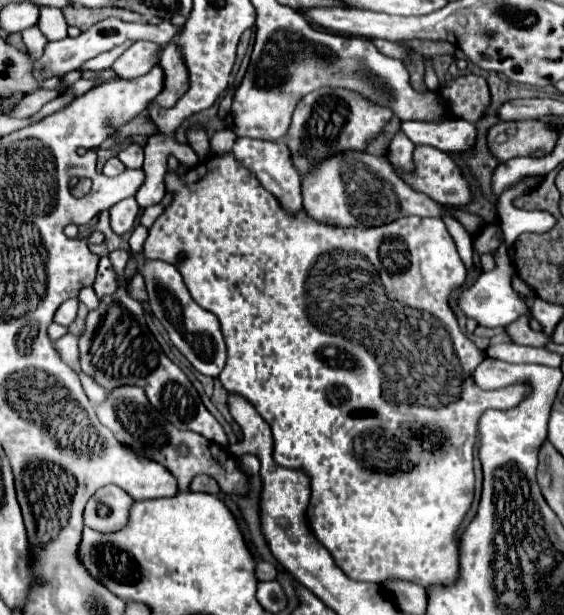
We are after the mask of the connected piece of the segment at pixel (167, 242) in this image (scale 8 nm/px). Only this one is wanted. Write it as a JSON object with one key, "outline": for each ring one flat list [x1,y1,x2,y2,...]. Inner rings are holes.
{"outline":[[231,152,207,158,205,162,195,164,193,168,189,168,183,176,177,176,175,172,169,172,167,178,165,178,165,182,167,182,167,190,173,194,173,202,171,202,171,206,169,206,169,208,155,220,155,224,151,226,149,236,147,236,147,240,145,240,145,246,143,246,145,256,147,256,147,258,157,258,157,260,163,260,163,262,177,264,177,254,179,254,179,252,185,254,185,260,183,260,177,268,179,268,179,272,181,272,181,276,183,276,183,280,185,280,185,284,187,284,187,288,189,288,193,300,195,300,199,306,211,310,211,312,219,318,219,322,221,322,221,330,223,330,223,338,225,338,225,344,227,344,227,364,225,364,223,372,219,374,219,380,221,380,221,384,223,384,225,390,243,394,249,402,253,402,253,406,257,408,257,412,259,412,259,414,263,416,263,420,271,426,271,432,273,432,273,460,275,460,279,466,283,466,283,468,303,470,303,472,309,476,309,480,311,480,311,502,309,502,306,514,309,526,311,526,315,538,329,550,329,554,333,556,333,560,337,562,337,566,341,566,341,570,343,570,349,578,353,578,353,580,365,580,365,582,377,582,377,584,383,584,383,582,387,582,387,580,409,580,409,582,415,582,415,584,423,586,425,590,429,590,429,588,433,588,433,586,445,586,445,588,447,588,447,586,453,586,453,584,457,582,457,578,459,578,459,546,461,546,461,544,459,544,457,530,459,530,459,526,461,526,465,514,467,514,469,508,471,508,473,492,475,492,475,478,473,478,473,446,475,446,475,436,477,436,477,422,479,422,481,414,483,414,485,410,489,410,489,408,495,408,495,406,497,406,497,408,513,408,513,406,517,406,517,402,521,402,521,396,527,394,527,386,517,384,517,386,511,386,511,388,501,388,501,390,487,392,487,390,477,388,477,384,473,382,473,370,481,364,481,360,485,358,485,352,479,350,479,348,477,348,477,346,475,346,475,344,473,344,473,342,459,330,459,326,457,326,457,318,455,318,453,310,451,310,449,304,447,304,449,294,451,294,453,290,457,290,457,288,463,286,463,282,465,282,465,272,467,272,467,270,465,270,465,264,461,262,461,258,459,258,459,254,457,254,457,248,455,248,453,238,451,238,449,232,445,230,443,220,441,220,441,218,405,216,405,218,401,218,401,220,395,220,395,222,385,224,385,226,379,226,379,228,361,228,361,226,359,226,359,228,335,228,335,226,323,226,323,224,319,224,319,222,311,222,311,218,307,218,303,212,297,214,297,216,293,218,293,216,289,216,289,214,285,214,285,212,281,210,279,202,277,202,277,200,275,200,275,198,273,198,273,196,271,196,271,194,257,182,257,178,255,178,249,170,245,170,245,168,233,158],[373,278,377,280,375,284,379,284,379,288,383,290,383,294,375,294],[403,310,407,310,407,312,411,310,411,312,419,314,419,320,413,320,411,324,409,324,409,322,403,324,403,318,409,320,409,316,403,316],[421,430,433,430,433,434,441,434,441,446,431,446,431,448,423,450]]}

